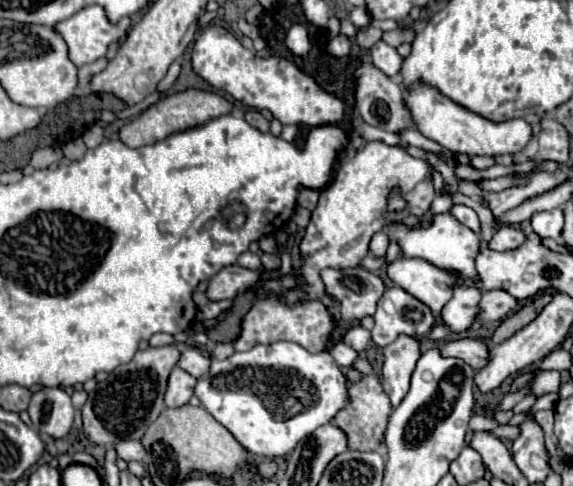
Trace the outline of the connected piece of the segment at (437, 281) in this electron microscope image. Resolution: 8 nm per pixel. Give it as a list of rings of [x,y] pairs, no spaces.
[[[398,258],[388,266],[388,278],[424,302],[434,314],[452,298],[452,272],[444,272],[428,260]]]

